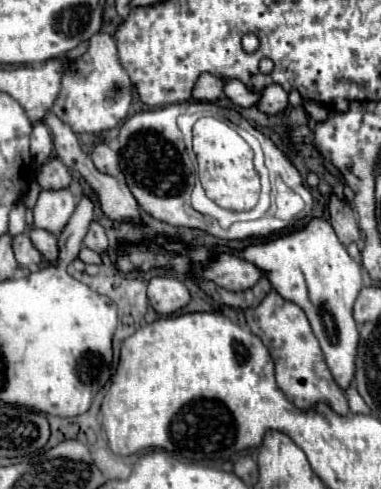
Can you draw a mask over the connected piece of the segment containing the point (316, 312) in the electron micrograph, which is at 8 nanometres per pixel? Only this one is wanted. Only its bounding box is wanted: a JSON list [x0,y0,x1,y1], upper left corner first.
[243,218,363,390]

